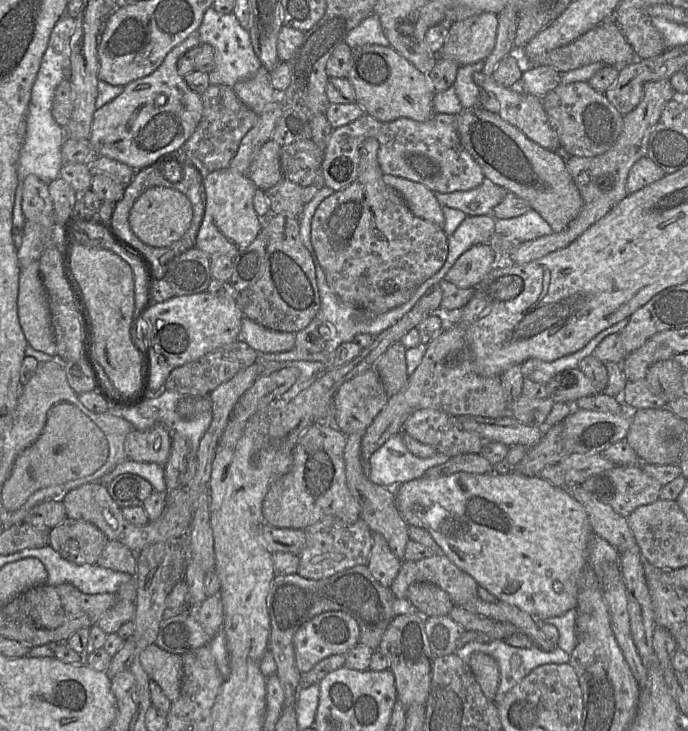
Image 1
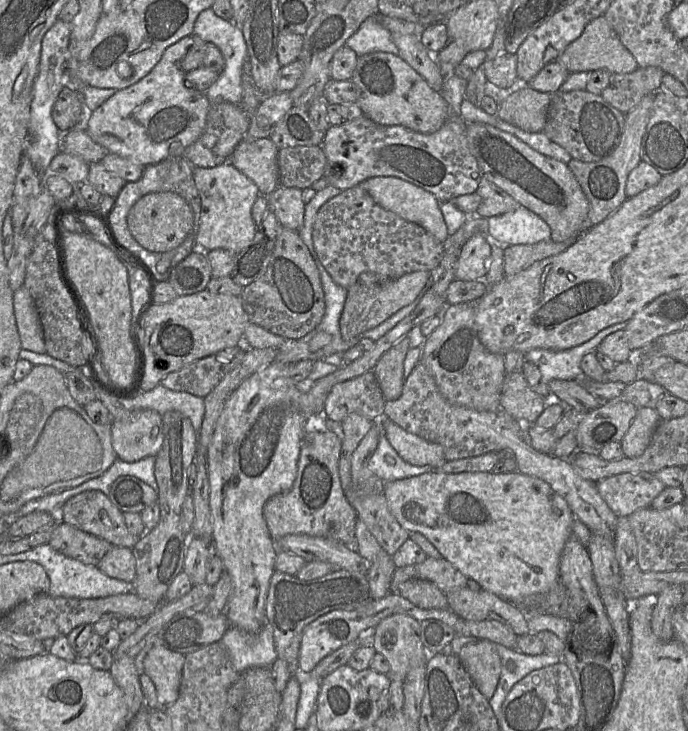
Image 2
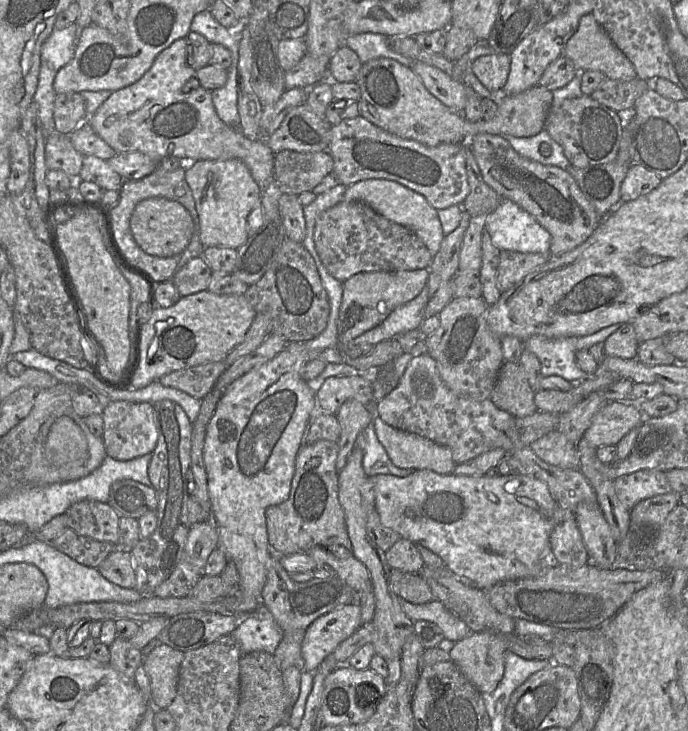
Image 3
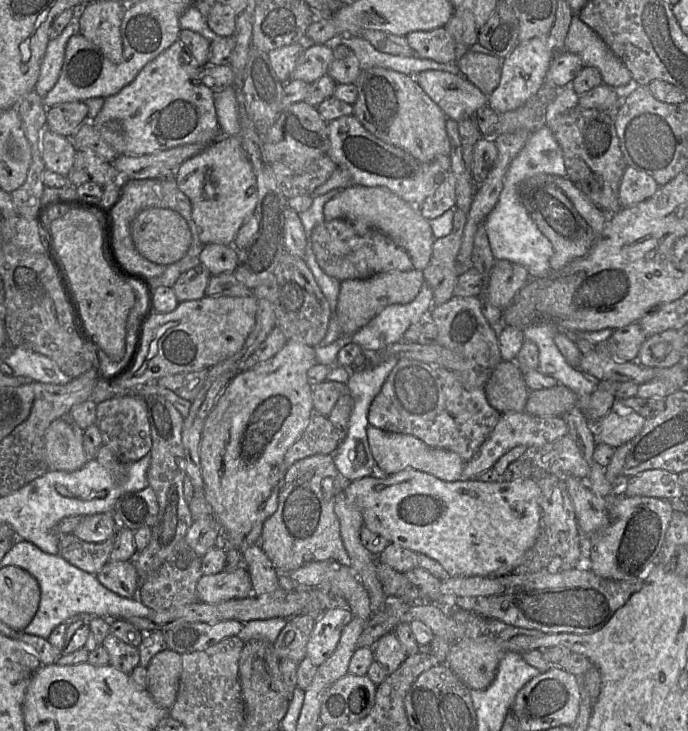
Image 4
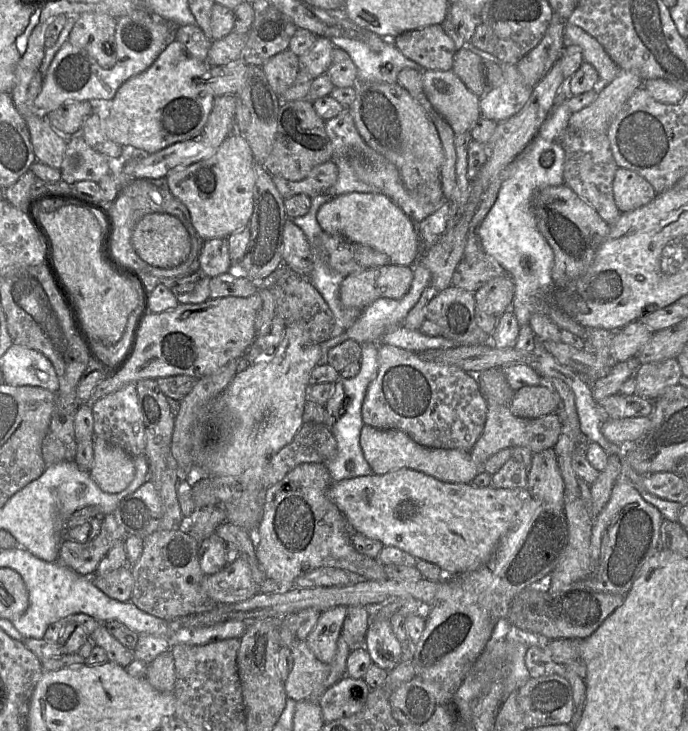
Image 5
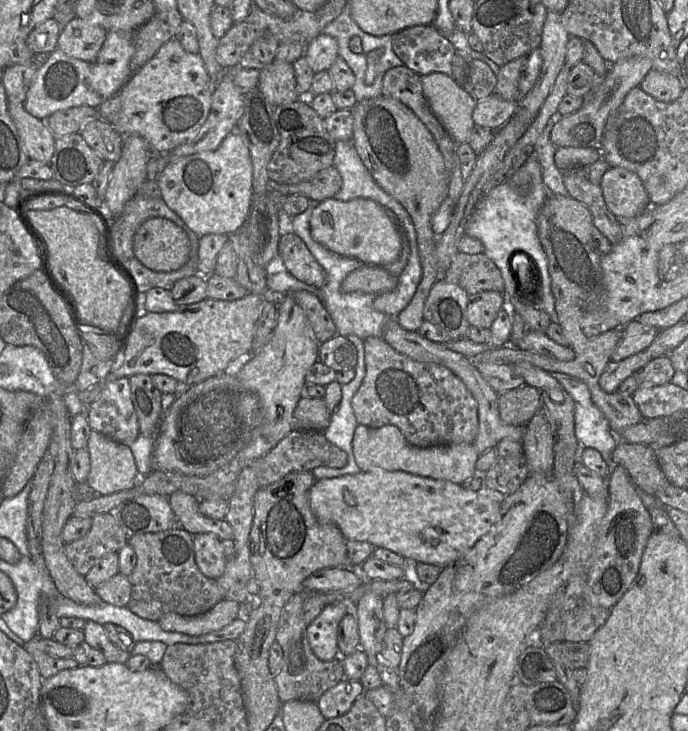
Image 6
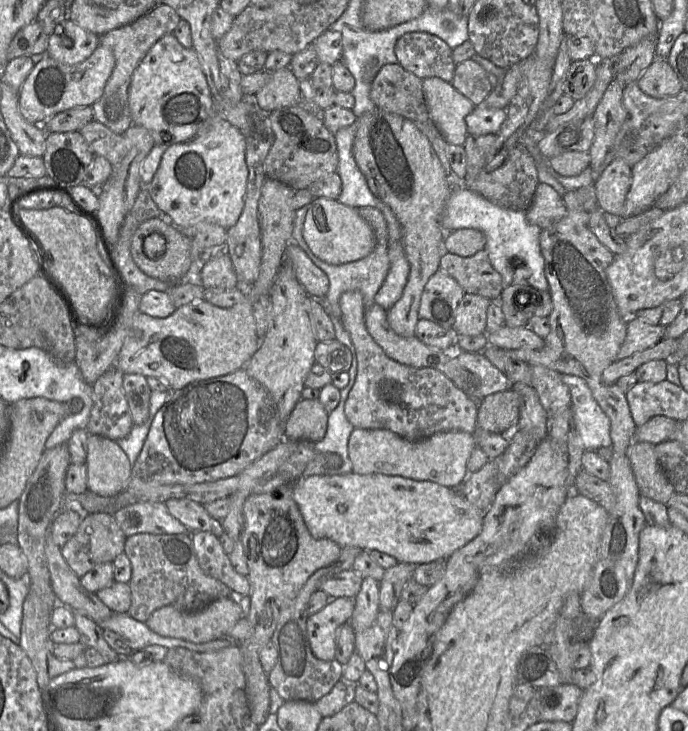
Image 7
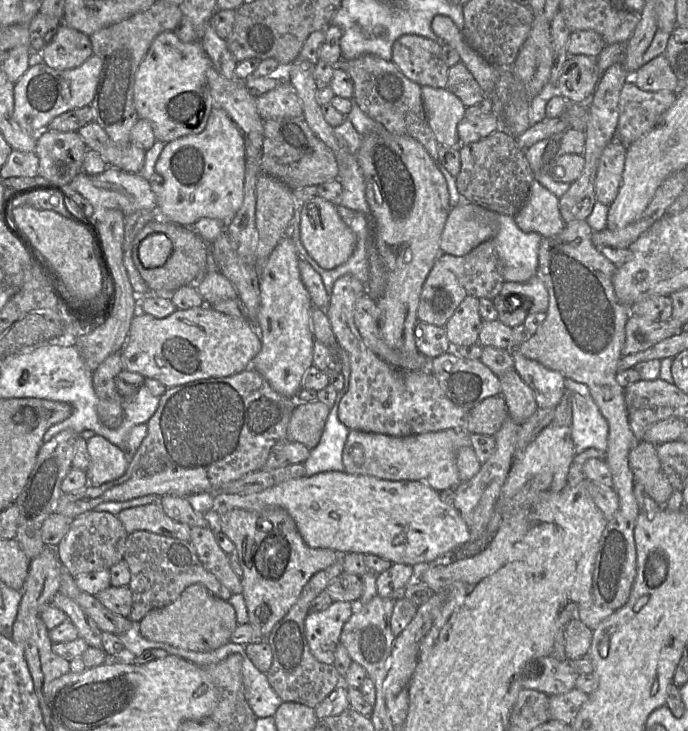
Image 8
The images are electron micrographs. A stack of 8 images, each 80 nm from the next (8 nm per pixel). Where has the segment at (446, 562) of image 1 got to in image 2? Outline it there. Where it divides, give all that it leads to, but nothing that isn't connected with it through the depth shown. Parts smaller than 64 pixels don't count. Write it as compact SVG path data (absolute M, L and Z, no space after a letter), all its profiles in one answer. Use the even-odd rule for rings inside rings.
M427 557L422 563L396 568L389 593L397 593L399 584L410 579L428 580L445 594L468 585L468 578L443 557Z

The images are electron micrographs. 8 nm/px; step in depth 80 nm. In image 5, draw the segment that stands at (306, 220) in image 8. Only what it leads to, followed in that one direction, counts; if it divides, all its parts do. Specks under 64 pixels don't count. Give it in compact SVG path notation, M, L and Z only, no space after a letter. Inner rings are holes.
M351 192L334 197L320 207L316 218L324 232L340 234L350 242L385 253L393 265L413 266L420 258L418 225L383 193Z

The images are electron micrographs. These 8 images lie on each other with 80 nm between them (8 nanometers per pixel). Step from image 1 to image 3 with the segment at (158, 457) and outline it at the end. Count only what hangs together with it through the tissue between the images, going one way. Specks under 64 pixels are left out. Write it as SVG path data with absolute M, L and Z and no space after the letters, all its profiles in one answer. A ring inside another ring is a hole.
M113 401L102 410L103 442L106 454L115 460L129 461L151 454L158 441L153 404L148 402Z

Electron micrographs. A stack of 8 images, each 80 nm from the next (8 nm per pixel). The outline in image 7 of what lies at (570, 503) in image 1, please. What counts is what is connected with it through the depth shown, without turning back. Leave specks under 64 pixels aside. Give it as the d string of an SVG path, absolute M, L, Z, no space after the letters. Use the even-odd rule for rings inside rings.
M312 475L300 477L292 487L293 499L314 538L330 539L341 548L377 550L415 566L445 561L481 533L486 514L452 488L402 476Z

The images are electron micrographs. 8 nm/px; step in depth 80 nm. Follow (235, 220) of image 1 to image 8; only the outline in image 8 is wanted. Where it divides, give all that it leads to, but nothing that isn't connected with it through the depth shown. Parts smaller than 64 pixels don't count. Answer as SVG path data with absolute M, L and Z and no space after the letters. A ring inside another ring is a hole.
M213 107L204 130L177 138L167 143L156 164L149 183L157 197L161 218L184 227L193 227L202 217L230 221L240 209L244 199L246 155L244 140L225 110Z

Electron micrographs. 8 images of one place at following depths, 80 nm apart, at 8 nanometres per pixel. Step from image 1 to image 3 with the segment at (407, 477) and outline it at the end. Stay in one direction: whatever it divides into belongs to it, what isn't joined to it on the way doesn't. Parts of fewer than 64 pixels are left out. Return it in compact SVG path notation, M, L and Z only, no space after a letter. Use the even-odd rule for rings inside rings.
M371 425L364 429L361 434L365 437L362 465L368 477L373 478L377 475L405 477L414 472L413 469L398 468L392 464Z

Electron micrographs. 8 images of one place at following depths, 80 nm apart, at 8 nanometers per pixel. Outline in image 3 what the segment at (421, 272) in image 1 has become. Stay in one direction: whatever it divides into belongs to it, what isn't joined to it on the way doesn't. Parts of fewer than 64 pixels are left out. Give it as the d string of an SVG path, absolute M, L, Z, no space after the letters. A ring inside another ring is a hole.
M341 201L322 212L313 233L315 250L327 272L345 282L362 272L397 272L428 269L433 256L410 229L393 223L359 201Z

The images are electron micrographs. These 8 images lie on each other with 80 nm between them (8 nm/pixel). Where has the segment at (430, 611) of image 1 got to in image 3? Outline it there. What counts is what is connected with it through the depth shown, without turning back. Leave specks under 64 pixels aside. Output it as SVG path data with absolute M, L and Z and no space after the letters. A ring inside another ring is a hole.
M391 570L389 587L399 598L412 604L425 604L434 600L426 579L417 573Z

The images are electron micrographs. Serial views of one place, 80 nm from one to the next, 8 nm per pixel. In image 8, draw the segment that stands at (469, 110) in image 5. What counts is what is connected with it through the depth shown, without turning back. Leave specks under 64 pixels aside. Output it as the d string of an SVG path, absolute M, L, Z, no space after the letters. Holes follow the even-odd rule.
M421 86L424 111L430 128L440 145L458 147L457 125L464 118L466 107L447 88Z

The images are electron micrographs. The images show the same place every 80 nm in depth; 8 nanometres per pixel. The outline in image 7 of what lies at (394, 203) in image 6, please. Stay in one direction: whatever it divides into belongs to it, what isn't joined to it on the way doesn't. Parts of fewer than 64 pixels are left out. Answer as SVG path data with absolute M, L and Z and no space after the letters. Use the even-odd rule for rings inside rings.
M357 121L348 127L339 129L333 134L338 154L336 172L342 181L341 194L337 200L353 208L387 206L371 192L365 176L356 163L353 153L356 132Z

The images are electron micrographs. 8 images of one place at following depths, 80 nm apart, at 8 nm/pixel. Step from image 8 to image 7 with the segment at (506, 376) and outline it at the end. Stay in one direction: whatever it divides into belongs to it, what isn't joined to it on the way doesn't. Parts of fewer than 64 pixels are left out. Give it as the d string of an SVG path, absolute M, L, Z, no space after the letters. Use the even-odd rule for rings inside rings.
M517 382L513 384L512 389L519 393L522 399L517 428L532 434L540 442L548 436L550 415L531 385Z

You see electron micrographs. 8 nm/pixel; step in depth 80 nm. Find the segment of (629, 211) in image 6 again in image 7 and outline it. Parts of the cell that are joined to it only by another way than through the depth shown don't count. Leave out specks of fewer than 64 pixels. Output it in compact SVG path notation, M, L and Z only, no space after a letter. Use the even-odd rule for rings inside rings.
M613 158L594 183L598 207L622 217L631 182L631 166L621 158Z

